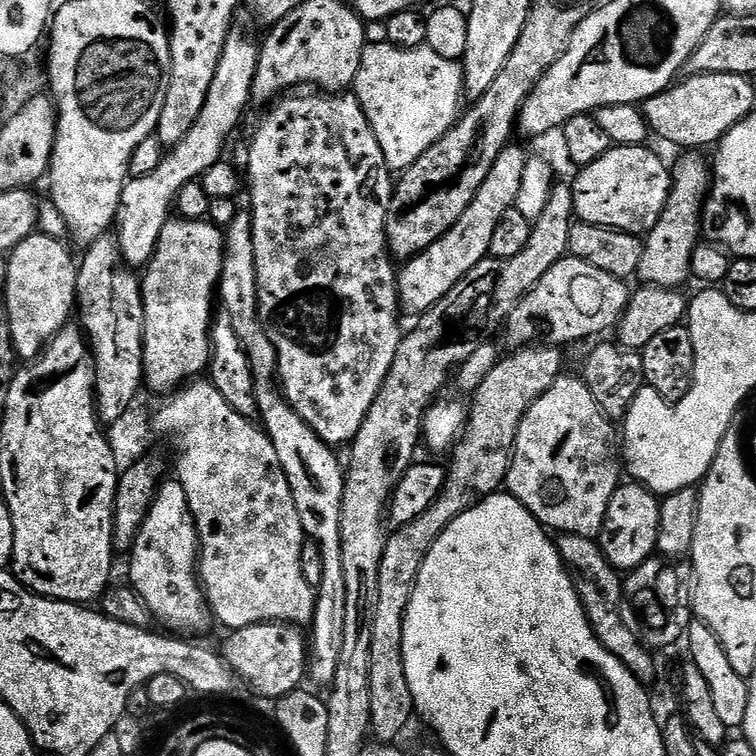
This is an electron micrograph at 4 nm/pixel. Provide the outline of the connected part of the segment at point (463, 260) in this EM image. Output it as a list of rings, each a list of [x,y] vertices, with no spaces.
[[[515,146],[504,148],[502,154],[498,154],[490,174],[486,174],[486,182],[482,182],[474,202],[466,206],[466,214],[462,214],[460,221],[446,234],[442,234],[438,242],[426,246],[426,250],[411,260],[403,261],[396,278],[396,287],[401,309],[407,315],[409,312],[412,318],[416,318],[430,311],[443,296],[454,290],[461,278],[478,266],[478,262],[489,259],[490,238],[498,226],[498,218],[502,218],[502,214],[515,205],[529,163],[530,156],[522,149]]]

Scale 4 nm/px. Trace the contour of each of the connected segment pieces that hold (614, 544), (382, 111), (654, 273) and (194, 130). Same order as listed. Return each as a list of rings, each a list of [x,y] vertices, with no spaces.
[[[624,482],[614,490],[614,498],[610,498],[606,522],[600,531],[598,543],[602,554],[616,567],[617,572],[630,573],[642,566],[642,562],[653,559],[658,542],[659,513],[660,500],[655,492],[651,492],[643,484]]]
[[[365,43],[354,95],[382,146],[389,169],[399,174],[412,164],[438,138],[442,138],[462,115],[460,99],[465,99],[464,69],[450,58],[434,54],[427,46],[423,48],[399,48],[393,44]]]
[[[688,150],[680,154],[670,171],[672,189],[658,222],[654,222],[652,229],[643,237],[642,262],[638,262],[636,276],[641,285],[680,290],[692,276],[692,255],[702,240],[704,201],[708,199],[712,170],[709,157],[704,157],[699,151]]]
[[[239,30],[229,32],[226,46],[222,50],[222,58],[218,58],[218,70],[214,70],[214,82],[210,82],[206,102],[202,102],[202,114],[198,114],[198,122],[190,126],[182,142],[167,149],[158,170],[125,180],[116,210],[114,235],[116,245],[120,247],[120,257],[129,268],[143,269],[152,259],[160,237],[160,228],[165,220],[169,219],[178,190],[182,190],[182,186],[199,181],[206,170],[210,170],[210,166],[221,163],[223,156],[220,155],[223,154],[232,131],[239,126],[247,104],[250,104],[259,53],[260,44],[252,41],[246,33]]]

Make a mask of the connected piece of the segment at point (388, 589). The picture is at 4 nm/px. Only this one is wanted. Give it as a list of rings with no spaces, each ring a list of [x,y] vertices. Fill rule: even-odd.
[[[529,346],[527,348],[518,348],[509,351],[507,354],[501,355],[500,361],[494,366],[494,370],[490,370],[490,374],[486,374],[486,378],[482,378],[482,386],[478,386],[478,390],[471,393],[470,400],[472,400],[472,408],[467,409],[466,423],[464,431],[461,432],[459,440],[456,441],[454,447],[451,449],[450,457],[452,461],[446,464],[446,475],[444,478],[444,485],[438,494],[438,498],[430,506],[430,510],[426,510],[426,514],[418,514],[418,518],[414,518],[414,522],[406,522],[399,525],[395,530],[396,532],[389,531],[384,541],[384,549],[382,550],[382,566],[378,566],[378,604],[374,606],[374,626],[370,626],[370,722],[372,723],[370,732],[373,737],[381,744],[392,744],[404,732],[404,727],[407,726],[411,720],[414,720],[414,709],[412,707],[412,695],[410,694],[410,682],[406,682],[406,666],[402,658],[402,630],[404,629],[404,619],[406,618],[406,610],[410,606],[410,598],[414,594],[414,586],[418,574],[422,570],[422,562],[426,558],[426,554],[430,550],[430,546],[434,546],[434,542],[438,542],[440,535],[446,530],[446,526],[450,526],[450,522],[454,522],[462,514],[466,514],[466,510],[470,510],[477,504],[478,501],[492,496],[495,492],[501,491],[505,487],[508,479],[508,471],[512,465],[512,451],[516,445],[518,438],[518,430],[522,426],[522,418],[530,410],[530,406],[534,406],[534,402],[538,402],[538,398],[542,398],[542,394],[546,394],[546,390],[550,390],[550,386],[554,386],[554,382],[562,374],[560,368],[564,364],[564,360],[560,357],[561,349],[556,346]]]

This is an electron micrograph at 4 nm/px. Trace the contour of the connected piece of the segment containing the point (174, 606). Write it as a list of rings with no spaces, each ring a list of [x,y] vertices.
[[[168,478],[161,483],[156,492],[154,502],[146,514],[146,522],[142,522],[142,530],[134,542],[130,553],[132,561],[128,564],[127,583],[140,595],[140,601],[148,607],[151,619],[165,624],[172,634],[183,634],[188,638],[196,638],[199,632],[207,630],[214,624],[212,608],[204,597],[204,589],[200,586],[198,575],[198,557],[200,554],[200,539],[196,523],[190,510],[190,502],[186,502],[186,490],[182,490],[179,480]]]

